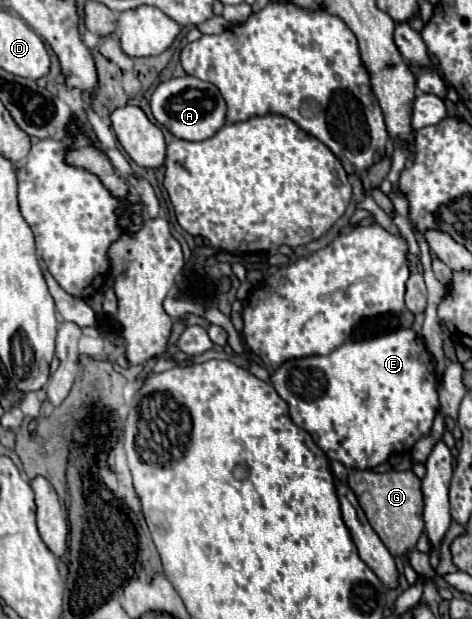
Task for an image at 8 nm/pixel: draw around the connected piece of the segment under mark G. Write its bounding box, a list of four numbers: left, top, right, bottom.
[349,470,425,556]

